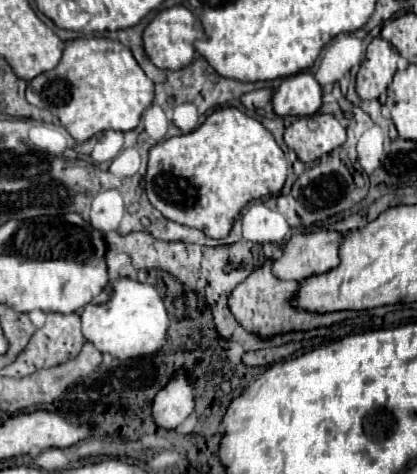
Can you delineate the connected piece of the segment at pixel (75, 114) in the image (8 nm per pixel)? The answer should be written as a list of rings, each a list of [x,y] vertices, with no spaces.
[[[81,37],[66,42],[62,60],[54,70],[42,72],[28,82],[26,100],[50,110],[74,140],[86,142],[104,130],[134,130],[142,112],[154,100],[154,82],[122,42],[105,37]]]

